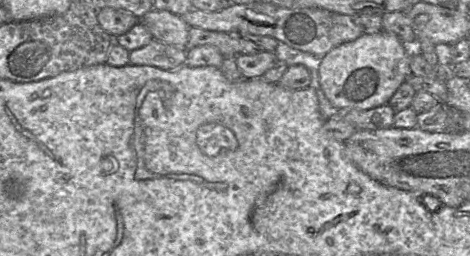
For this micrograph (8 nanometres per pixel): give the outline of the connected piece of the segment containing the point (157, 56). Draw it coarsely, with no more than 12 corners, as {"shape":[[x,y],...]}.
{"shape":[[153,39],[129,52],[129,64],[176,69],[187,48]]}

